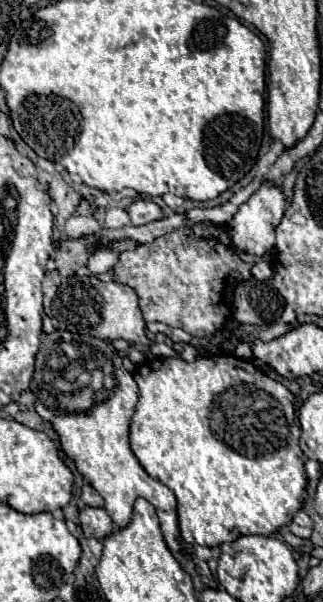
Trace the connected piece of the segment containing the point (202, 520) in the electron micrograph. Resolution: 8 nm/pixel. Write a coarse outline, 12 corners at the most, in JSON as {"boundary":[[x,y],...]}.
{"boundary":[[150,359],[130,445],[218,547],[290,525],[294,395],[250,360]]}

